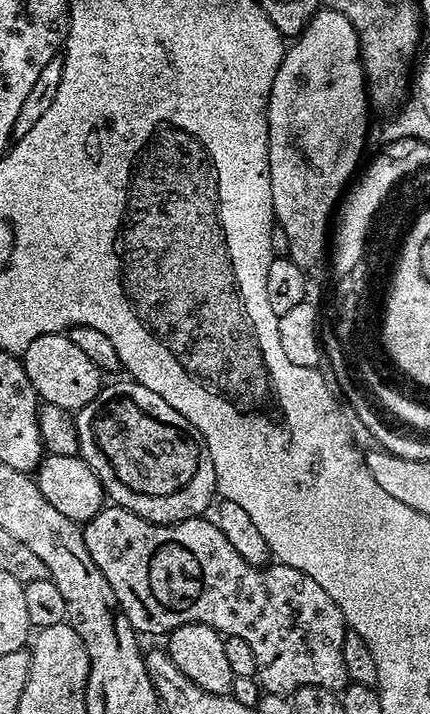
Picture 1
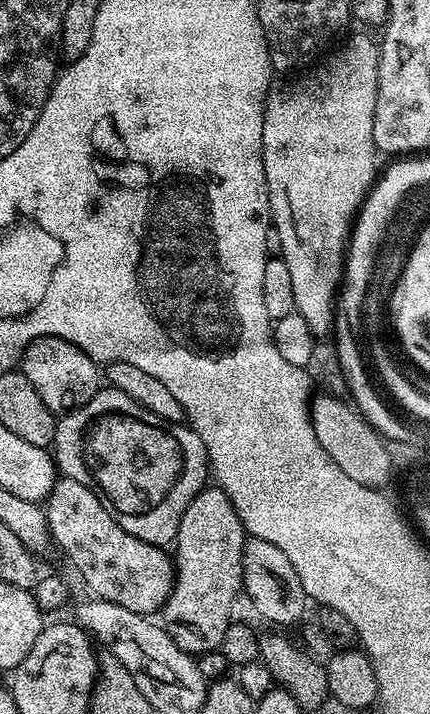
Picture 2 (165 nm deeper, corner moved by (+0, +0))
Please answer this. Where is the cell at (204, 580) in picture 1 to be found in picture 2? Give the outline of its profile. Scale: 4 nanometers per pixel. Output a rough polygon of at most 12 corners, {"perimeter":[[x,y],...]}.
{"perimeter":[[82,482],[46,501],[53,545],[93,597],[146,617],[174,560],[126,534]]}

